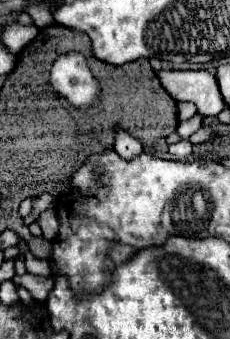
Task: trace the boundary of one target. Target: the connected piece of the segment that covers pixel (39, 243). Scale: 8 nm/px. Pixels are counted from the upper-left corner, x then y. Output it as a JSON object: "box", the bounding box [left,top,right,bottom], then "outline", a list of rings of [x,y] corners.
{"box":[26,234,52,260],"outline":[[[30,234],[30,238],[26,240],[30,252],[34,254],[34,258],[40,258],[40,260],[50,260],[52,256],[52,242],[48,242],[46,238],[36,238]]]}

